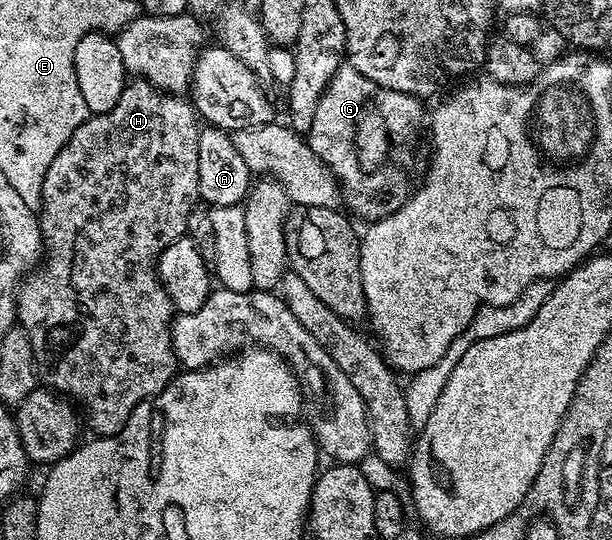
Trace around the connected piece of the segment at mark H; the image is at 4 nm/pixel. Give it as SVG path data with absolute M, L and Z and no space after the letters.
M134 78L127 83L123 93L120 94L120 100L112 110L108 110L107 113L92 114L78 127L76 134L68 138L60 154L52 158L52 166L48 166L48 174L44 174L42 207L38 216L38 229L42 231L44 255L37 267L27 272L18 285L16 320L30 335L34 359L37 367L44 370L45 383L53 391L77 402L80 408L82 403L81 411L84 413L85 427L87 424L94 431L91 433L95 437L115 436L128 422L138 403L141 400L149 400L151 396L167 388L179 371L180 363L174 353L174 347L170 344L170 326L176 315L176 309L170 303L168 294L162 289L162 284L158 280L158 259L173 240L187 235L188 214L200 200L196 166L196 161L200 158L199 131L200 117L195 112L193 103L185 95L161 92L160 89L153 88L148 81Z

